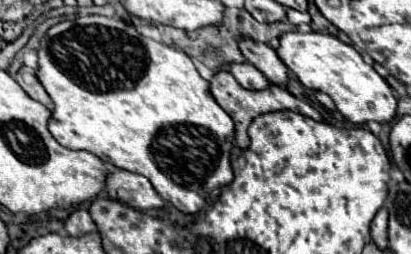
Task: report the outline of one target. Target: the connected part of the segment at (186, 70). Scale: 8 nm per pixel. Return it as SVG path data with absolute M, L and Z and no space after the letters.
M77 16L75 20L63 20L63 22L51 26L45 32L45 36L41 38L37 56L39 56L37 78L43 84L43 88L47 90L47 94L51 96L53 106L55 106L53 114L49 118L49 132L65 148L93 152L95 156L99 156L101 160L105 160L105 162L109 162L109 164L113 164L117 168L123 168L123 170L129 170L129 172L145 176L153 184L153 188L157 190L157 194L163 200L171 202L175 208L179 208L185 214L199 212L205 206L205 200L207 200L207 196L209 196L209 192L213 188L225 186L225 184L229 184L233 180L233 172L231 172L231 166L229 166L229 156L231 156L231 148L233 148L233 120L213 100L213 96L209 92L209 82L205 82L199 76L199 72L195 70L191 58L185 52L181 52L181 50L177 50L173 46L167 46L163 42L155 42L155 40L143 38L139 32L133 30L133 24L127 24L123 20L111 20L107 16Z

